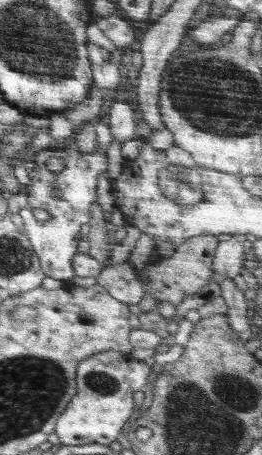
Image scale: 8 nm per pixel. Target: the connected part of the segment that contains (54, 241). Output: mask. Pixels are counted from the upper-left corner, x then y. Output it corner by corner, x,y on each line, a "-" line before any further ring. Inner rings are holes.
69,145
65,150
42,150
35,151
35,166
29,169
29,186
23,187
27,195
27,204
30,207
21,208
18,212
21,215
23,224
22,234
30,241
33,250
40,260
40,267
46,276
62,280
68,284
73,278
75,271
72,267
72,258
76,256
80,246
80,230
83,224
88,223
92,218
91,206
96,200
98,176
107,174
106,152
98,147
89,152
81,154
77,145
-
51,158
61,158
65,169
59,173
51,173
45,167
45,162
-
53,190
58,190
58,199
53,196
-
35,208
42,208
51,214
47,222
38,222
33,216

